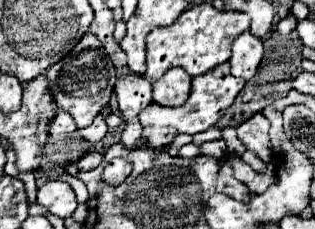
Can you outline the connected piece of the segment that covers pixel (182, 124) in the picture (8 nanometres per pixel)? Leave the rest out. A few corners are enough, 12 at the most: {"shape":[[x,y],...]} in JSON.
{"shape":[[230,64],[192,78],[180,108],[150,104],[138,118],[142,144],[160,148],[178,134],[218,122],[246,80]]}

